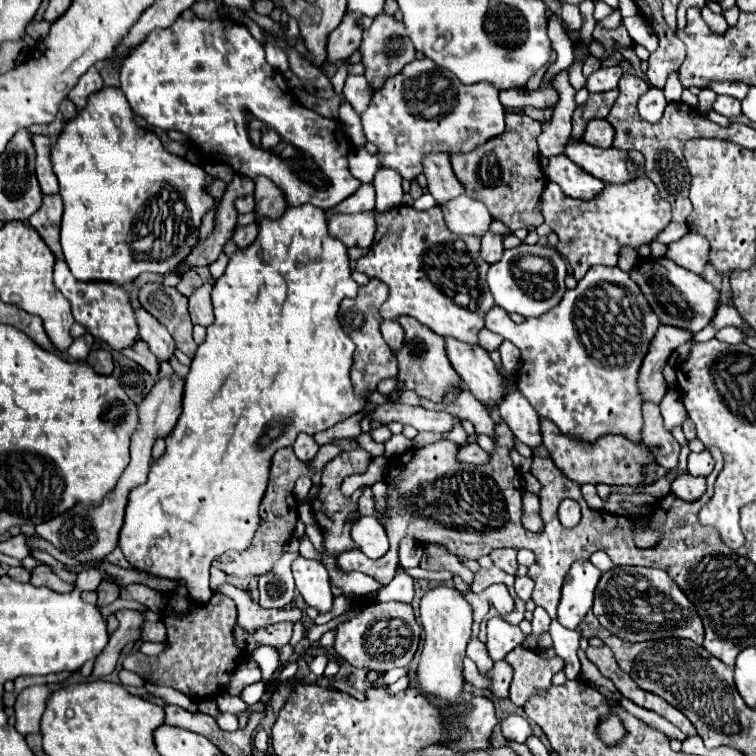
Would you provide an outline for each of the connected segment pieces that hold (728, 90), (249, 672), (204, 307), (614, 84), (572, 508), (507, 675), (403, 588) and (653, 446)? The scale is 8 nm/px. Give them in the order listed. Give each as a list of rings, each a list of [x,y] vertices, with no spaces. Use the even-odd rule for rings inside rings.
[[[712,81],[708,84],[708,88],[712,89],[717,95],[728,95],[742,101],[748,92],[748,85],[743,82],[717,82]]]
[[[246,656],[246,660],[240,660],[238,668],[234,670],[234,676],[230,678],[230,684],[226,686],[228,694],[238,696],[246,686],[261,680],[261,670],[252,656]]]
[[[210,280],[208,284],[202,284],[190,298],[190,316],[192,316],[192,324],[200,324],[204,328],[208,328],[214,322],[214,312],[212,312],[212,302],[210,302],[210,292],[212,292],[214,280]]]
[[[602,66],[596,72],[588,76],[588,92],[606,92],[612,88],[618,88],[618,80],[622,76],[620,66]]]
[[[564,500],[560,504],[560,522],[564,528],[572,528],[580,522],[580,506],[574,500]]]
[[[502,660],[502,662],[496,662],[492,666],[492,670],[486,672],[486,678],[490,678],[490,692],[496,696],[496,698],[508,698],[508,688],[510,688],[510,682],[512,682],[512,668]]]
[[[396,574],[394,580],[382,588],[380,592],[372,594],[374,600],[378,602],[388,602],[388,600],[398,600],[398,602],[408,602],[412,604],[414,600],[414,584],[412,584],[412,576],[410,574]]]
[[[646,402],[644,408],[644,430],[642,430],[642,442],[650,450],[654,450],[656,462],[664,466],[666,470],[674,470],[678,466],[678,454],[680,444],[674,440],[674,436],[664,428],[660,408],[652,402]]]

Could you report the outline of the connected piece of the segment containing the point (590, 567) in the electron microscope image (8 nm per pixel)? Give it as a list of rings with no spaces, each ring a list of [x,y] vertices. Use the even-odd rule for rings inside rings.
[[[578,560],[572,564],[558,606],[558,622],[564,628],[576,628],[586,612],[592,608],[594,588],[600,580],[600,570],[590,560]]]

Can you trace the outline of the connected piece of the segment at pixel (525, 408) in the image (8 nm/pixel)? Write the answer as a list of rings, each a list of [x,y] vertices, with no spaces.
[[[510,390],[500,402],[498,410],[502,420],[508,424],[508,428],[520,442],[528,444],[530,448],[542,444],[540,416],[538,412],[534,412],[530,402],[518,390]]]

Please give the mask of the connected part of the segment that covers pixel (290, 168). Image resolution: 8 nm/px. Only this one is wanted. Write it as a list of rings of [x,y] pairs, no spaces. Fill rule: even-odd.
[[[178,18],[170,28],[166,30],[152,30],[148,34],[148,38],[124,60],[122,64],[122,70],[120,70],[120,82],[122,82],[122,92],[126,96],[126,100],[130,102],[132,110],[142,116],[150,126],[156,126],[156,128],[162,128],[162,130],[178,130],[182,134],[186,134],[198,148],[202,154],[218,160],[218,162],[224,162],[228,164],[236,174],[242,174],[242,176],[248,176],[248,178],[256,178],[256,176],[266,176],[270,180],[274,180],[286,200],[288,200],[288,206],[300,206],[300,204],[312,204],[312,206],[318,206],[322,210],[330,210],[334,208],[334,204],[340,204],[342,200],[346,200],[348,196],[352,196],[358,186],[360,186],[360,180],[356,180],[350,170],[348,170],[348,138],[342,130],[342,124],[338,120],[328,120],[328,118],[322,118],[320,114],[316,114],[314,110],[308,110],[304,108],[296,96],[290,92],[286,80],[282,74],[276,74],[276,70],[266,62],[264,58],[264,46],[260,42],[256,42],[252,38],[252,34],[248,32],[246,26],[242,24],[236,24],[236,22],[230,22],[230,20],[214,20],[214,22],[208,22],[208,20],[200,20],[200,18],[194,18],[194,20],[184,20],[184,18]],[[268,130],[274,130],[278,136],[280,136],[280,144],[276,148],[262,148],[262,136],[268,132]]]

